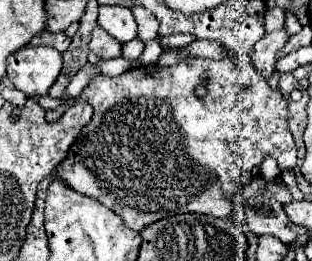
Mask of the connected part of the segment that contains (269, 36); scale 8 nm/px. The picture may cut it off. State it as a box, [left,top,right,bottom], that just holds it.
[253,29,289,79]

